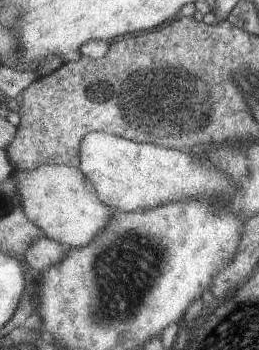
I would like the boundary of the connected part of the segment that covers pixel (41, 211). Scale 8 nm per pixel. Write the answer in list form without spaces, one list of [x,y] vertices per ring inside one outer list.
[[[42,165],[32,171],[19,170],[17,188],[23,197],[26,215],[44,230],[46,237],[80,249],[92,243],[107,228],[114,209],[99,198],[95,185],[79,168],[68,165]]]

